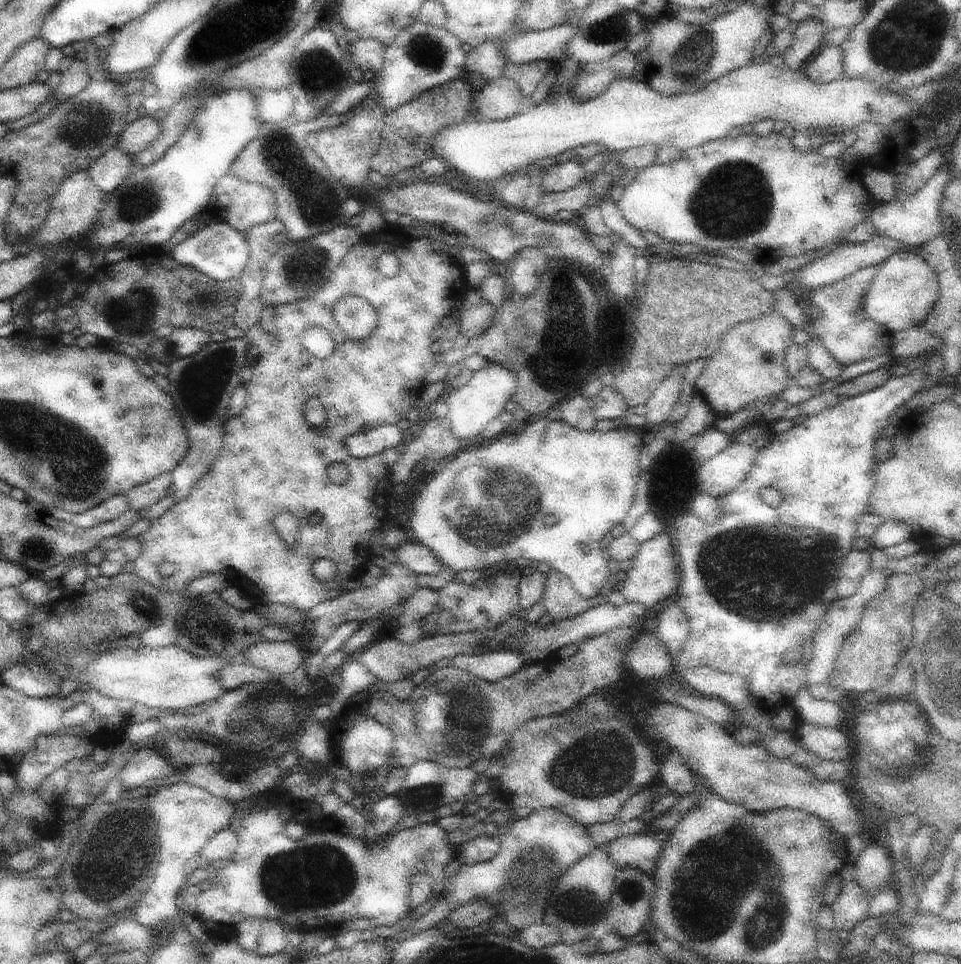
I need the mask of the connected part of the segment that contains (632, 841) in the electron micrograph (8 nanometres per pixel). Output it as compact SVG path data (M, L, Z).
M619 836L609 842L609 858L617 870L635 868L647 876L655 876L663 844L653 836Z

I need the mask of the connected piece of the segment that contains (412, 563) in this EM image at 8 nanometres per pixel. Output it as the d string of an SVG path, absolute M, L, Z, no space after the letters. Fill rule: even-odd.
M403 540L403 544L395 550L395 556L399 564L413 570L415 574L437 574L445 568L443 562L435 556L435 552L423 542Z

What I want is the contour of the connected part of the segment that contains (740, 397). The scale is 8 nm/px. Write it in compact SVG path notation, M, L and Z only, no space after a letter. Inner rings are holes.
M773 310L769 316L759 316L753 322L731 328L721 338L719 350L707 358L709 364L695 382L697 394L705 398L717 420L731 416L741 408L745 410L759 398L775 398L779 392L789 388L787 382L791 374L785 366L785 352L789 344L793 344L793 330L795 326L791 326L781 312Z

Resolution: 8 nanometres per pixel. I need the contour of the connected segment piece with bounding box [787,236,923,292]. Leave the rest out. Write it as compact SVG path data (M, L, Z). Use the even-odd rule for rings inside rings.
M873 236L871 240L867 240L865 244L837 244L835 246L835 250L831 252L831 254L827 254L827 256L823 256L823 258L819 258L819 260L815 260L815 262L807 262L803 268L799 268L801 272L791 280L791 282L787 282L787 286L795 292L795 284L801 284L801 286L809 286L809 288L821 288L821 286L829 286L829 284L833 284L833 282L837 282L837 280L843 280L843 278L847 278L847 276L851 276L851 274L855 274L857 270L863 270L863 268L867 268L867 266L881 266L891 254L895 254L895 252L917 252L919 250L919 256L921 256L921 248L917 248L917 246L907 246L907 244L903 244L903 242L899 242L899 240L893 240L893 238L879 238L879 236Z

